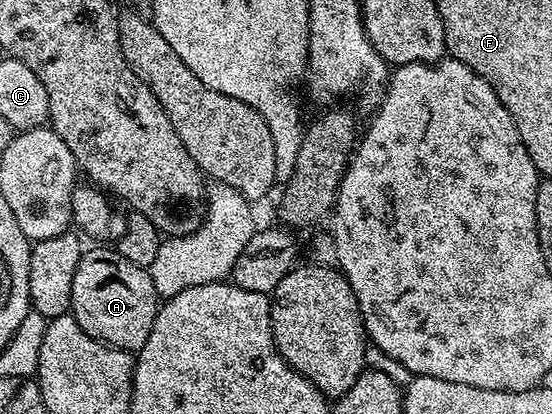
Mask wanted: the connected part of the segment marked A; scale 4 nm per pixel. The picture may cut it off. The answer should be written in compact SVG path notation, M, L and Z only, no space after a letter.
M97 245L94 251L86 250L79 261L79 269L75 269L75 281L71 281L71 314L73 319L90 335L108 347L117 347L121 351L136 353L147 341L157 316L159 298L155 285L151 281L148 270L139 265L131 265L127 257L123 257L109 245Z

